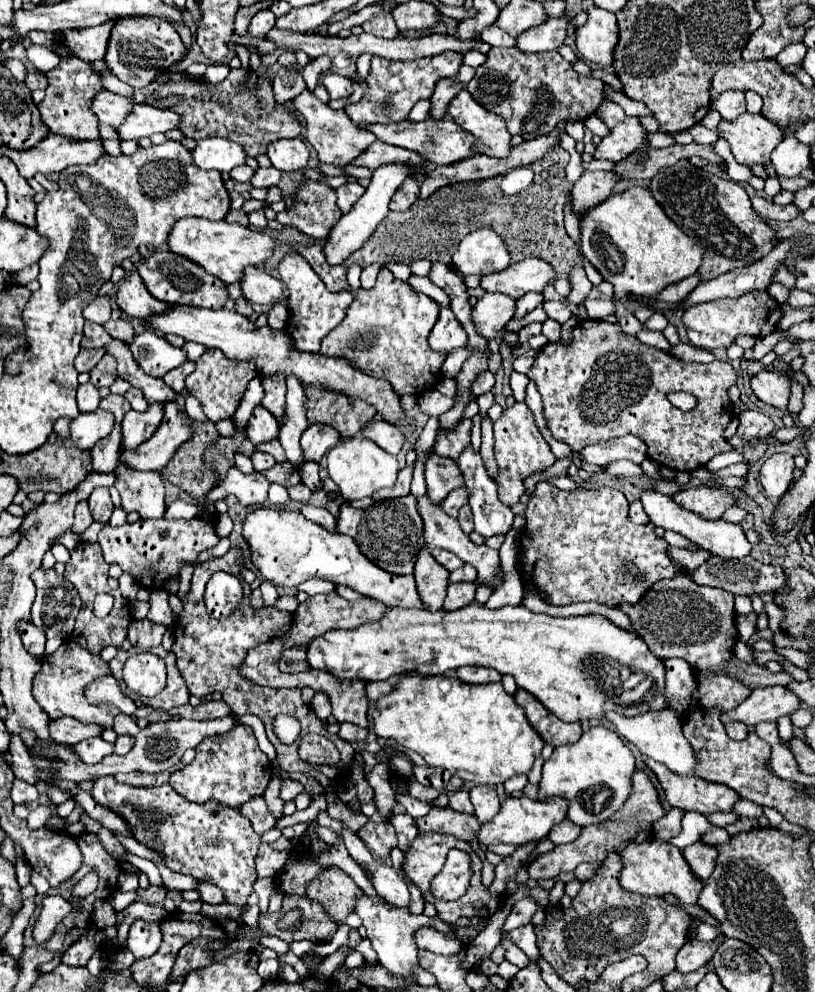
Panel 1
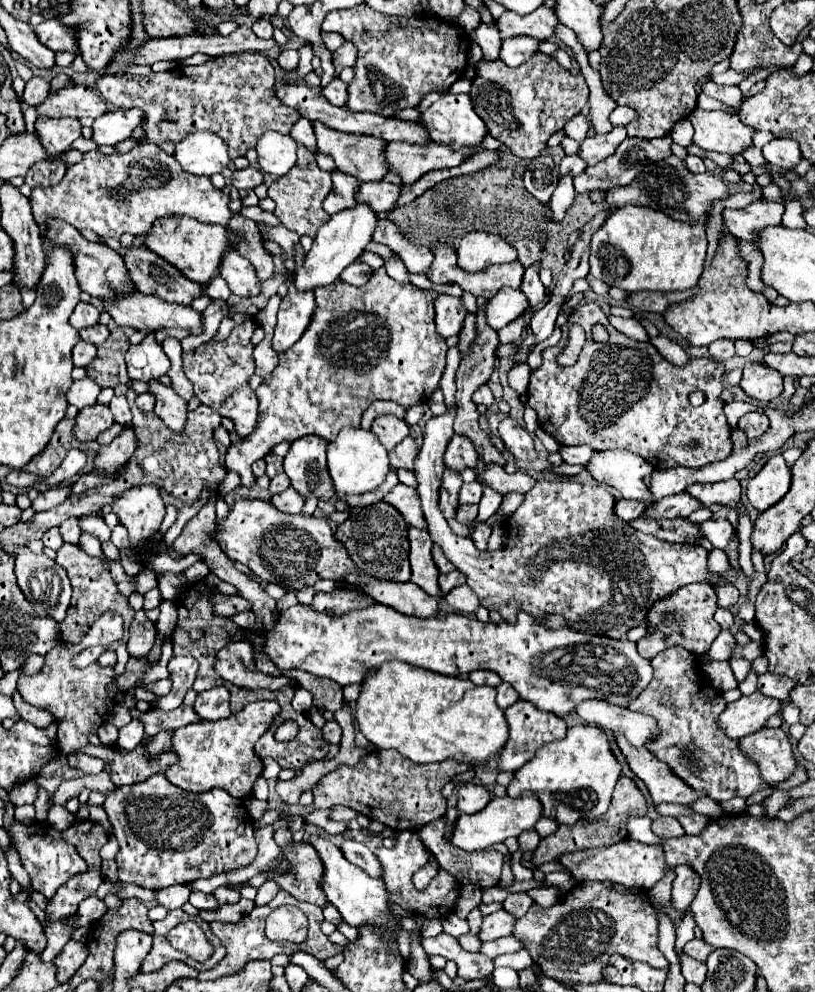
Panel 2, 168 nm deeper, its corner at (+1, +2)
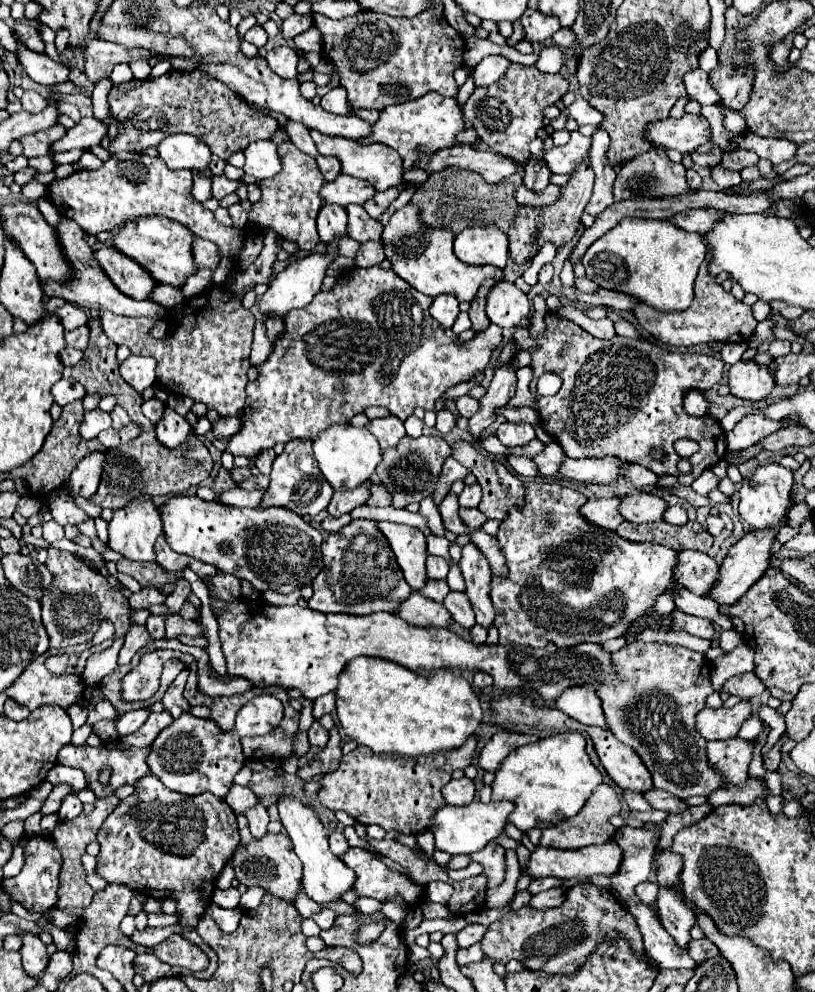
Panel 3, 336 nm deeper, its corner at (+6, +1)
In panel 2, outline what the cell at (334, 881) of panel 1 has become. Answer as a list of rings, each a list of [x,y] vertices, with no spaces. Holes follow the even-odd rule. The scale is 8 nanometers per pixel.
[[[291,843],[283,847],[285,859],[291,861],[293,869],[289,873],[273,877],[279,887],[291,893],[297,901],[315,903],[319,907],[327,907],[329,901],[321,891],[321,857],[307,843]]]

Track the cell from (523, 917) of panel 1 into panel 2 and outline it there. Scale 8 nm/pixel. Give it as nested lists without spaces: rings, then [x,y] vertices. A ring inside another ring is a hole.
[[[499,909],[499,911],[495,911],[495,913],[491,913],[483,919],[479,939],[481,941],[491,941],[491,939],[499,939],[503,935],[511,935],[513,927],[515,927],[515,921],[517,919],[509,911]]]

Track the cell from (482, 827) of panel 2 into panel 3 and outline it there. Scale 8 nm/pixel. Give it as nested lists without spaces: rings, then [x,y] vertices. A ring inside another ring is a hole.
[[[474,800],[472,804],[462,804],[462,806],[450,806],[444,804],[436,810],[432,816],[432,834],[434,834],[434,846],[436,850],[448,852],[448,854],[474,854],[482,850],[490,840],[494,840],[506,826],[508,814],[514,810],[512,802],[480,802]]]

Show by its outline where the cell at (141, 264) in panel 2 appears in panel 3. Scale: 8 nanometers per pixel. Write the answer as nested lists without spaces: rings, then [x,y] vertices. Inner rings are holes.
[[[98,246],[94,252],[96,262],[104,268],[104,272],[108,272],[108,278],[116,284],[116,288],[120,288],[120,292],[132,296],[134,300],[146,300],[150,296],[156,282],[134,260],[128,260],[128,256],[122,256],[110,246]]]

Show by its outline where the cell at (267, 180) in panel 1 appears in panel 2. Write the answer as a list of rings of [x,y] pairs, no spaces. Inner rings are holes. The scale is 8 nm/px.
[[[247,167],[243,171],[233,171],[233,187],[237,189],[255,189],[263,183],[263,171],[255,167]]]

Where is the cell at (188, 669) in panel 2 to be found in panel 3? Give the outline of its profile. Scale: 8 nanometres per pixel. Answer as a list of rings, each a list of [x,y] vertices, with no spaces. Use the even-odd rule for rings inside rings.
[[[188,668],[186,670],[182,670],[178,676],[176,676],[176,680],[170,684],[170,688],[166,690],[166,694],[164,694],[164,706],[166,706],[166,710],[168,708],[172,708],[172,706],[180,706],[182,710],[188,710],[190,706],[188,706],[188,702],[184,700],[184,696],[182,696],[182,690],[184,690],[184,684],[186,684],[186,678],[188,678]]]

